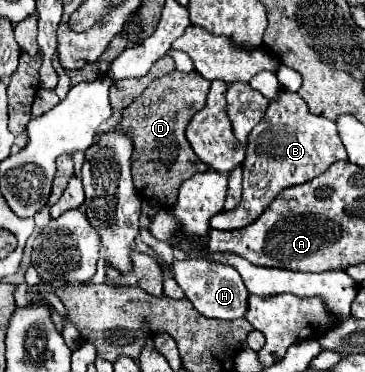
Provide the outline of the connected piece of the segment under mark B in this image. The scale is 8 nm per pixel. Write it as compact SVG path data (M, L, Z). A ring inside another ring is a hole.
M279 91L277 99L269 101L265 117L249 133L247 155L243 161L243 199L237 209L213 216L211 228L247 227L263 213L281 189L311 181L339 159L347 159L347 153L345 145L341 145L341 137L337 137L337 123L309 113L309 107L299 93Z

